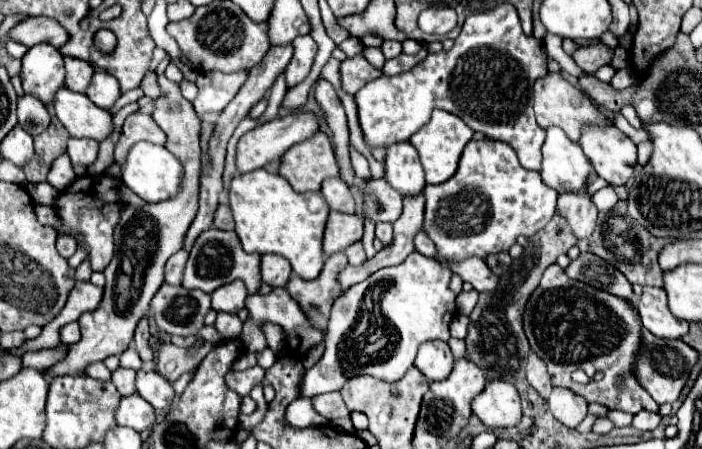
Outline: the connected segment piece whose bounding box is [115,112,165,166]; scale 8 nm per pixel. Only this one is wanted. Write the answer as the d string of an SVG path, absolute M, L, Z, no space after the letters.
M135 112L131 116L127 116L119 142L115 146L115 162L119 166L123 166L123 162L127 160L127 154L131 150L131 146L135 146L137 142L155 142L159 146L165 146L165 134L163 130L153 122L153 118L145 112Z

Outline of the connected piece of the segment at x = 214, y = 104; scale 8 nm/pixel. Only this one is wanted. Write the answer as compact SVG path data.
M201 72L197 76L199 96L193 100L195 112L201 122L215 124L222 112L245 82L247 72L223 74L223 72Z

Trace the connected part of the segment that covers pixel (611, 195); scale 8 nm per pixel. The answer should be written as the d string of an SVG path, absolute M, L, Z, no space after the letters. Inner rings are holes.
M607 186L607 188L601 188L599 192L595 192L595 196L593 196L593 204L599 208L599 210L611 210L615 204L617 204L617 194L615 194L615 190L611 188L611 186Z

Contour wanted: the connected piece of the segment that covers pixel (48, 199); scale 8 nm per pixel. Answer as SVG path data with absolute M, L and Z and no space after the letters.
M43 182L43 184L39 184L39 186L37 186L37 192L33 194L33 200L43 202L45 206L53 206L57 196L59 196L59 190L57 190L57 188L53 188L49 182Z

